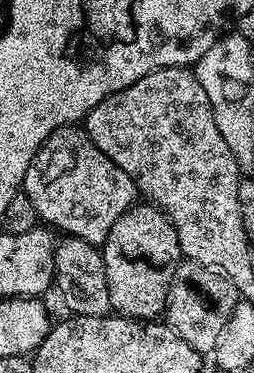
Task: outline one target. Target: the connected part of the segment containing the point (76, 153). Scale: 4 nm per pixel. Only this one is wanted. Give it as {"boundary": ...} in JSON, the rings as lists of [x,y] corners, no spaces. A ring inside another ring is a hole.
{"boundary":[[[79,125],[57,128],[39,146],[23,178],[21,191],[28,195],[44,224],[60,227],[68,236],[96,245],[104,243],[109,229],[117,225],[117,217],[137,202],[137,188],[129,173],[113,165]]]}

